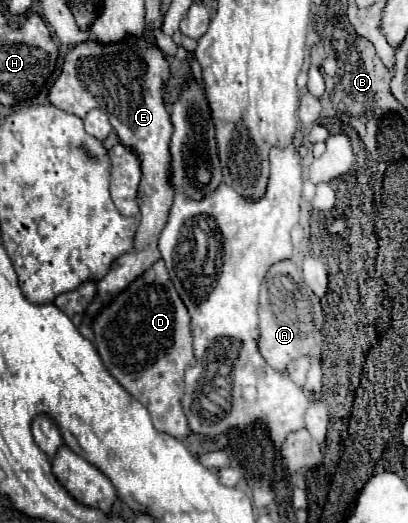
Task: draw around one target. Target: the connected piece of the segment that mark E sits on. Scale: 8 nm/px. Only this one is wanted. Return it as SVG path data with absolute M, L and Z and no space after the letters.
M128 37L122 43L114 45L98 45L94 41L76 45L72 51L66 53L62 61L62 71L52 83L48 91L48 101L76 117L84 117L90 109L102 109L120 137L124 147L132 147L136 155L140 155L142 179L138 187L138 207L140 207L140 225L134 235L134 249L118 259L112 261L110 271L106 277L96 281L96 297L88 305L86 315L90 319L96 317L96 311L110 303L128 283L136 281L152 263L160 259L158 251L158 237L166 225L168 211L172 207L174 189L168 183L168 167L170 167L170 153L168 141L172 135L170 115L162 101L162 87L168 79L168 61L164 53L152 45L148 47L146 39Z

